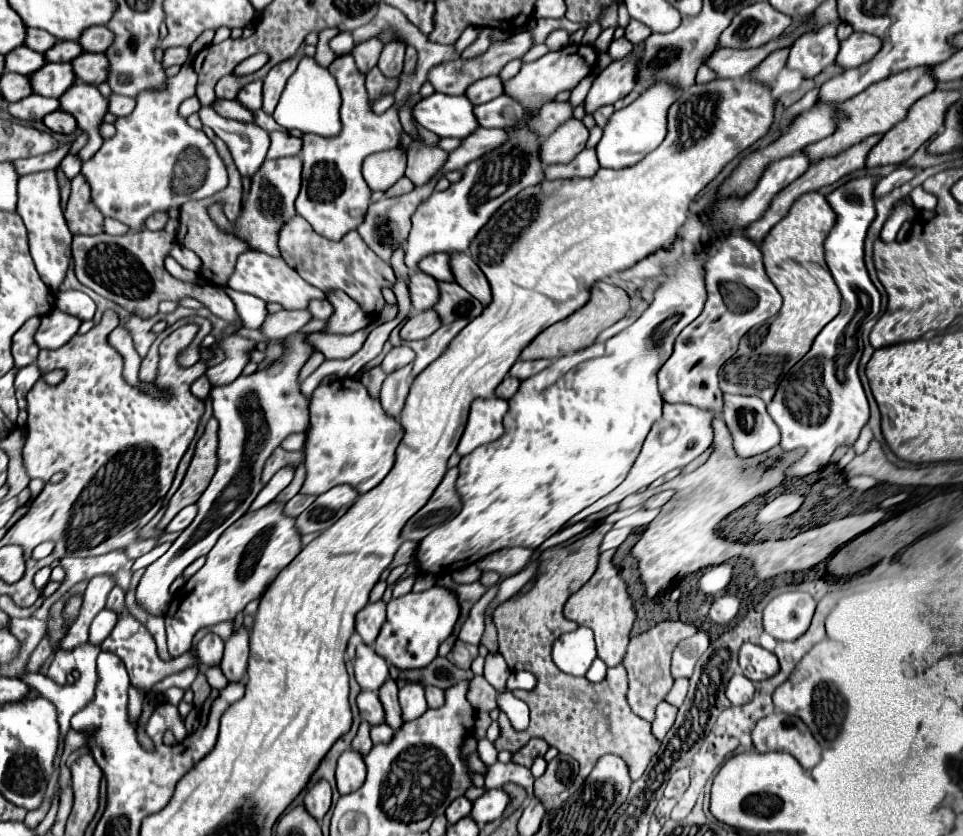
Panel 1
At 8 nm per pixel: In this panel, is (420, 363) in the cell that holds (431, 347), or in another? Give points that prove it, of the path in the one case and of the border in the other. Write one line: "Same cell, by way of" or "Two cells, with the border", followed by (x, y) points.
Same cell, by way of (426, 355)

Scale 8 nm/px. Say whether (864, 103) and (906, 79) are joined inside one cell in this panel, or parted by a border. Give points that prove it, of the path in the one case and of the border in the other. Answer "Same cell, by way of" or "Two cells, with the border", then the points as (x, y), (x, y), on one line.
Same cell, by way of (889, 102)

